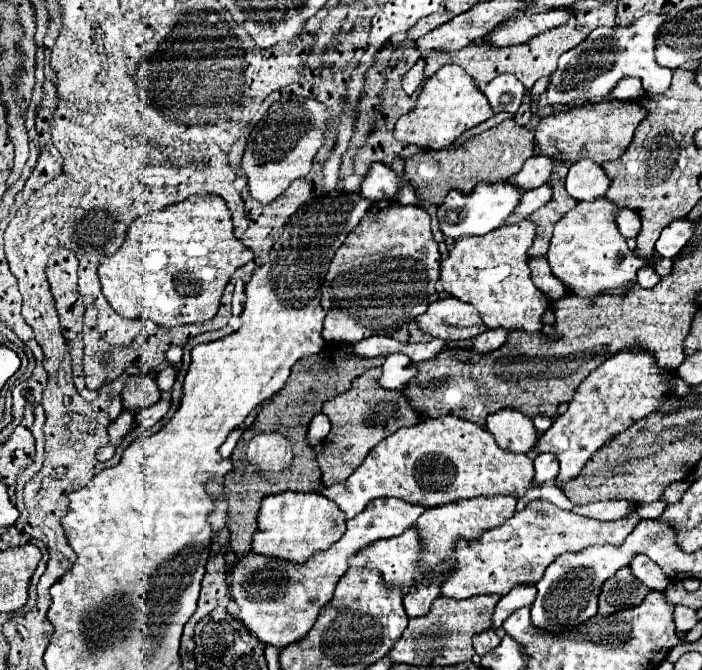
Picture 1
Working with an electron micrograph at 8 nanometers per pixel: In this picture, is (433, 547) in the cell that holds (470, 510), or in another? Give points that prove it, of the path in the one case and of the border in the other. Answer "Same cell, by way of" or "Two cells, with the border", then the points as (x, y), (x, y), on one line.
Same cell, by way of (455, 513), (449, 526)

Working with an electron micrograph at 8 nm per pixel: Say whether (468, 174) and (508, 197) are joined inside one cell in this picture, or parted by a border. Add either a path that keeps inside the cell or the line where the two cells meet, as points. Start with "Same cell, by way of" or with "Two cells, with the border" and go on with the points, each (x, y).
Two cells, with the border (438, 206), (442, 204), (442, 201), (444, 201), (450, 191), (460, 190), (468, 194), (479, 186), (480, 183), (494, 184), (511, 180)

